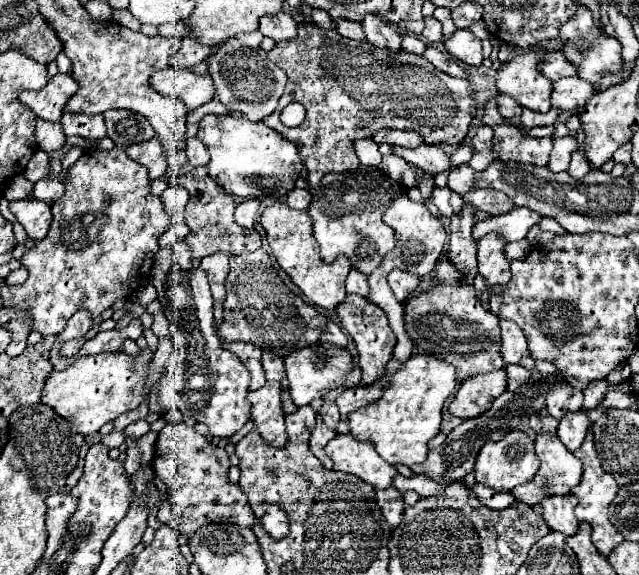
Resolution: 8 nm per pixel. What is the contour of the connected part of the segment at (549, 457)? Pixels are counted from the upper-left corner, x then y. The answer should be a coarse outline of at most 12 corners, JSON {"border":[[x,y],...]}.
{"border":[[538,434],[540,468],[514,500],[534,506],[570,496],[582,462],[558,438]]}

